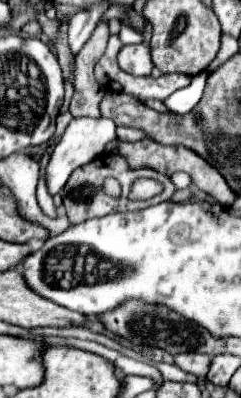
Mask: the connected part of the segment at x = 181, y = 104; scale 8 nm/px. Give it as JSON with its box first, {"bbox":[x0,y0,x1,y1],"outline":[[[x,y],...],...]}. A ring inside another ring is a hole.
{"bbox":[164,73,208,115],"outline":[[[200,73],[200,75],[192,77],[190,85],[186,85],[184,89],[178,89],[176,93],[172,93],[170,99],[164,101],[164,105],[166,105],[170,111],[180,113],[180,115],[190,113],[190,111],[198,105],[198,101],[202,99],[202,91],[204,91],[206,75],[208,75],[208,73]]]}

